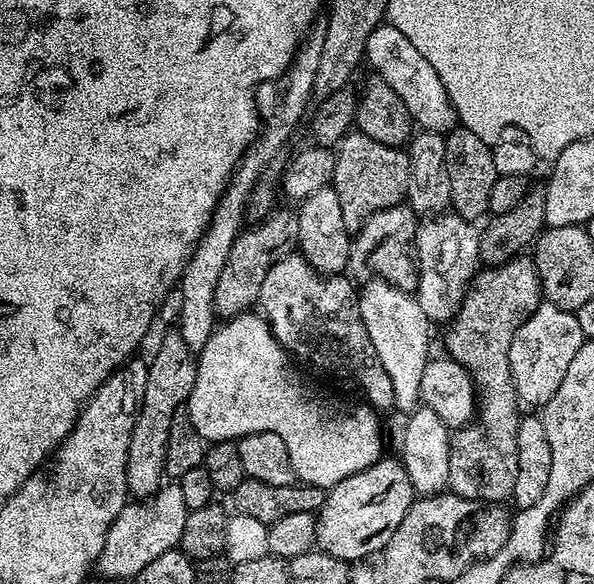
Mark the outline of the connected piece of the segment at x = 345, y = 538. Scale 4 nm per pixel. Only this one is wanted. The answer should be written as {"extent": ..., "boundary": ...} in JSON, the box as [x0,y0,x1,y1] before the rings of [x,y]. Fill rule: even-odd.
{"extent":[316,458,414,562],"boundary":[[[381,458],[375,460],[366,470],[338,482],[325,495],[324,504],[316,516],[316,542],[319,551],[330,554],[339,560],[364,562],[367,556],[383,553],[384,548],[394,538],[394,530],[406,518],[406,510],[410,510],[414,493],[410,474],[406,472],[399,459]]]}

